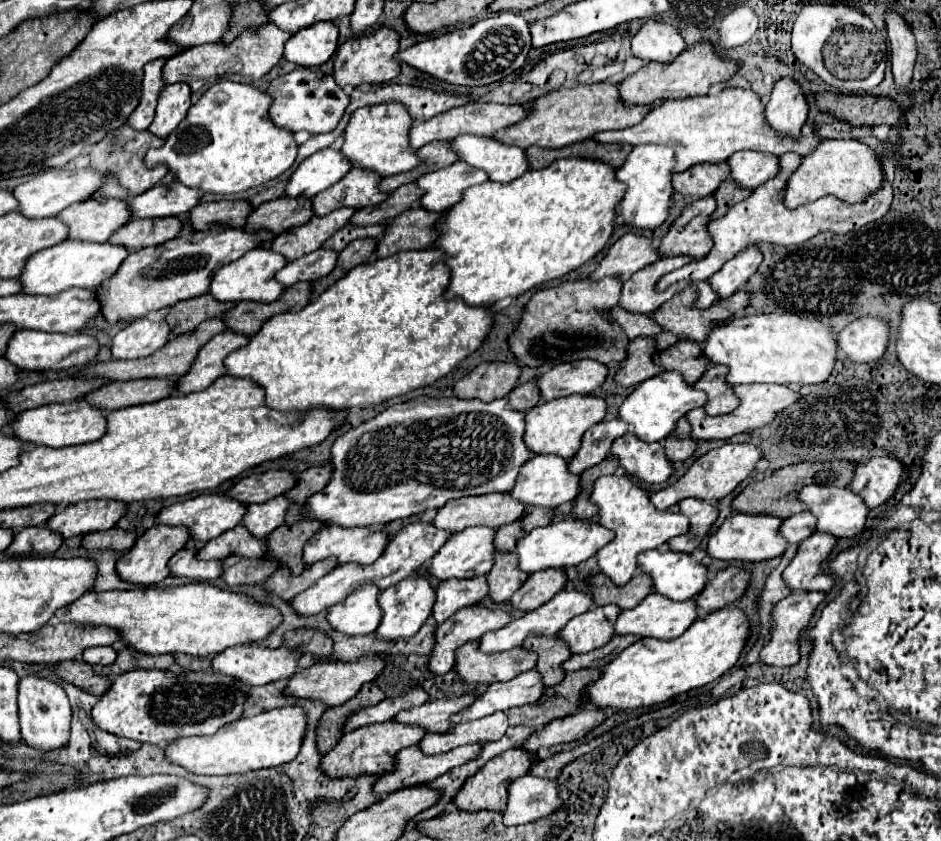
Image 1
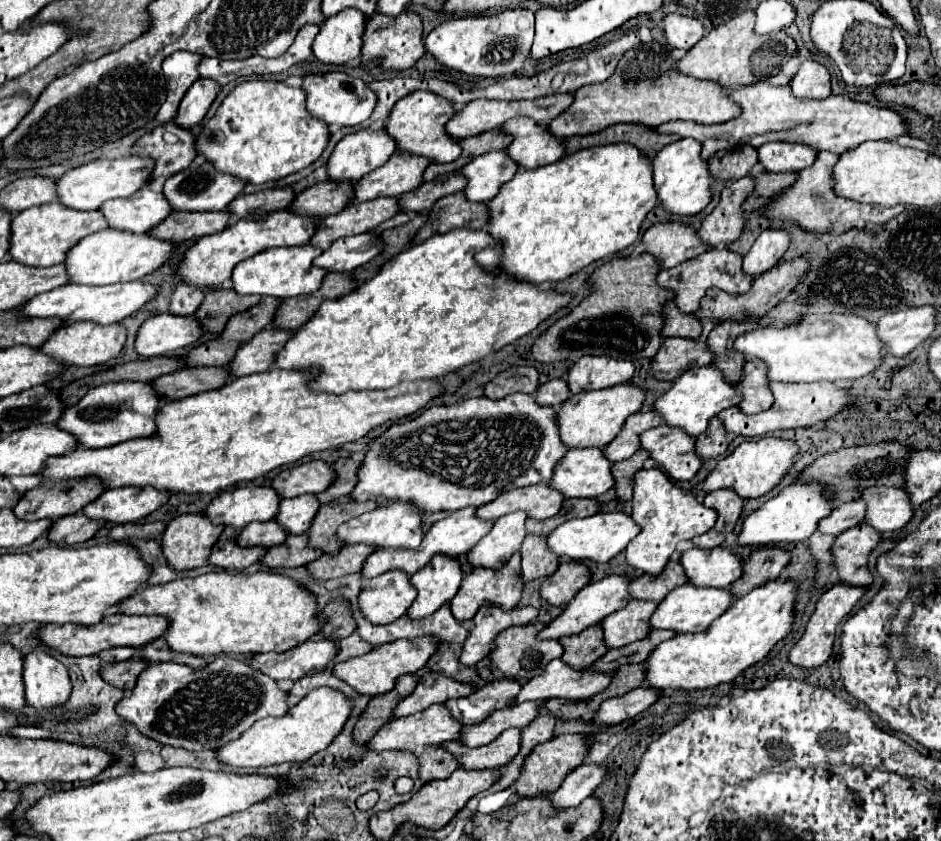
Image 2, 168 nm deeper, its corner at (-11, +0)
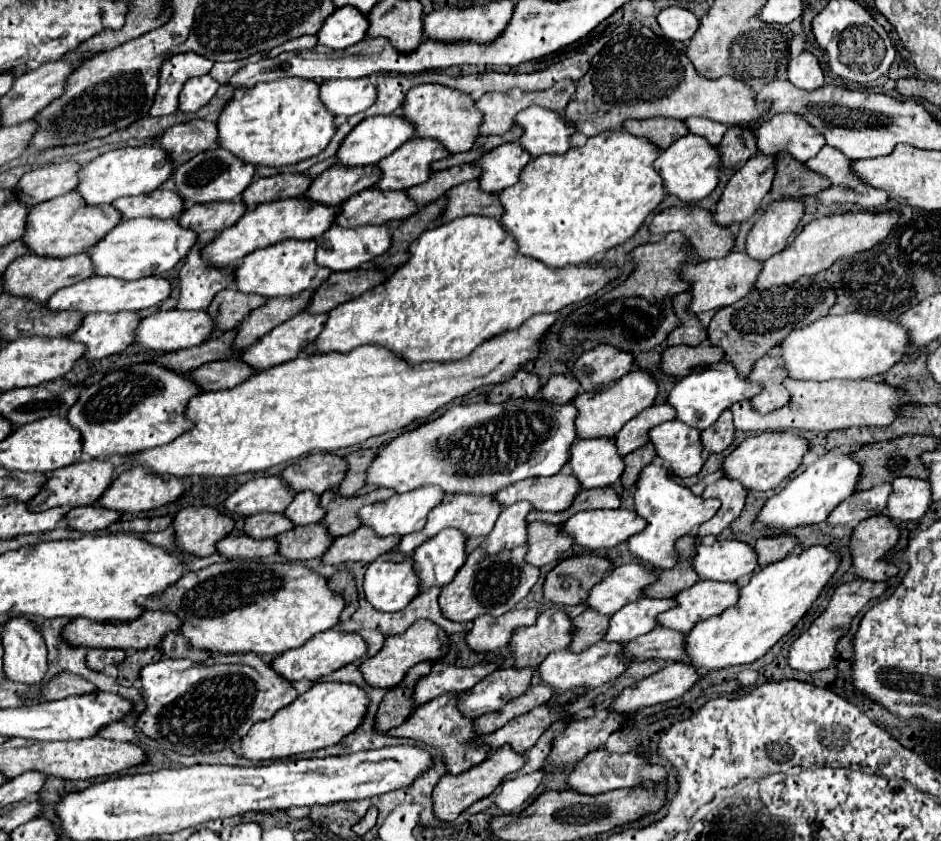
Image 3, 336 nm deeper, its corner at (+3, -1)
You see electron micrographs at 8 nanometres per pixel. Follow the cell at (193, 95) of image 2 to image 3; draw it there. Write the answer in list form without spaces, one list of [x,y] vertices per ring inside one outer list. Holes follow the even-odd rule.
[[[210,75],[188,79],[180,93],[180,111],[198,111],[214,97],[218,87],[220,83]]]

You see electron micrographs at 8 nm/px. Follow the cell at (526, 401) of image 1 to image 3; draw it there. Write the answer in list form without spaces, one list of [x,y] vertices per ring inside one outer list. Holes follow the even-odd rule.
[[[554,375],[550,381],[542,387],[542,397],[552,403],[570,403],[580,391],[578,379],[572,375]]]

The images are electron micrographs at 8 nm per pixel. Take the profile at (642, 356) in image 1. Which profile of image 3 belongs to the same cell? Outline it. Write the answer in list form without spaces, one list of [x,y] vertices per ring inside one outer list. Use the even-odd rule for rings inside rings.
[[[702,343],[698,347],[688,347],[688,345],[678,345],[678,347],[668,347],[662,357],[662,369],[668,375],[674,377],[686,377],[688,373],[696,371],[698,367],[706,367],[710,363],[722,361],[724,351],[720,347]]]

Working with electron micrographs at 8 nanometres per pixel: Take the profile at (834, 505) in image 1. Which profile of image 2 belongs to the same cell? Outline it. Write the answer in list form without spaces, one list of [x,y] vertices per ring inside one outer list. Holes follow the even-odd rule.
[[[864,488],[860,498],[866,502],[866,514],[860,524],[868,524],[878,532],[902,528],[912,518],[914,508],[902,488]]]

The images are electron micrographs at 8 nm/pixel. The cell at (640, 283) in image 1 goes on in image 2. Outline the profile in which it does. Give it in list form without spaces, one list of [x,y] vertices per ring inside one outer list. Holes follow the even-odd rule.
[[[710,248],[708,252],[696,256],[696,258],[690,258],[670,270],[662,270],[658,272],[656,276],[656,282],[660,288],[664,290],[670,290],[674,296],[674,304],[680,312],[686,312],[686,314],[692,314],[694,310],[698,310],[698,302],[700,298],[706,294],[708,288],[716,286],[728,294],[744,294],[748,292],[750,284],[752,284],[752,278],[746,276],[742,272],[742,256],[736,254],[736,252],[730,252],[726,248]]]

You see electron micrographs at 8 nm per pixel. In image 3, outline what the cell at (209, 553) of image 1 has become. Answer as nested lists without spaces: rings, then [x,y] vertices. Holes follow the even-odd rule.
[[[256,513],[246,519],[244,531],[246,535],[256,539],[268,539],[284,531],[290,531],[292,527],[292,521],[288,521],[288,517],[284,517],[282,513]]]

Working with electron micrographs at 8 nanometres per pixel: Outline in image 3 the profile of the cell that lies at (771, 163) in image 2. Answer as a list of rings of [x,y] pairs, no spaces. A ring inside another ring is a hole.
[[[778,113],[770,117],[756,129],[756,137],[758,151],[776,155],[786,151],[802,163],[812,159],[826,145],[824,135],[798,113]]]

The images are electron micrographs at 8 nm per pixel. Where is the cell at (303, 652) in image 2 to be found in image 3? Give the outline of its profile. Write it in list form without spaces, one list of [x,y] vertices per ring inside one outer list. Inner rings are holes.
[[[330,629],[330,631],[324,631],[324,633],[318,633],[312,641],[308,641],[306,645],[298,647],[298,649],[290,649],[282,655],[278,655],[272,663],[272,667],[282,675],[286,677],[288,681],[300,681],[300,679],[310,679],[310,681],[316,681],[320,677],[326,677],[330,675],[332,671],[348,665],[348,663],[354,663],[358,661],[360,657],[366,655],[366,641],[362,639],[362,635],[358,633],[342,633],[338,629]]]

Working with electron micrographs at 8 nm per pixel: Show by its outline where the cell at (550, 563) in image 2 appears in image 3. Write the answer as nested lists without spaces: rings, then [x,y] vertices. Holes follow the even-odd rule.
[[[534,521],[528,527],[528,563],[542,567],[546,563],[558,561],[564,551],[568,551],[574,539],[568,533],[560,533],[560,525],[548,525],[542,521]]]

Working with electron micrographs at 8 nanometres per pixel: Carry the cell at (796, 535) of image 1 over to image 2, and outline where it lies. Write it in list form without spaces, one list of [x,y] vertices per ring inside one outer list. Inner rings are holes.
[[[848,502],[848,504],[842,504],[840,508],[834,508],[832,514],[822,518],[818,522],[818,532],[838,536],[844,530],[848,530],[850,526],[856,526],[858,520],[862,520],[862,504]]]

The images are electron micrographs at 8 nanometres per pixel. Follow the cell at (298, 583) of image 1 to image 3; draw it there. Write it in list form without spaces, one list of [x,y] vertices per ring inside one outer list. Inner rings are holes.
[[[360,527],[348,535],[342,535],[334,541],[332,549],[324,553],[324,563],[326,565],[340,565],[348,561],[366,561],[372,563],[380,555],[388,553],[400,543],[402,537],[378,537],[374,529],[370,527]]]

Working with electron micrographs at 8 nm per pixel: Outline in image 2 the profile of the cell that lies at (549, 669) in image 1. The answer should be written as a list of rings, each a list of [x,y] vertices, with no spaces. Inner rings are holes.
[[[590,626],[574,636],[564,636],[558,642],[564,646],[562,660],[574,670],[586,670],[594,660],[598,660],[598,656],[608,650],[602,644],[602,628],[598,626]]]

